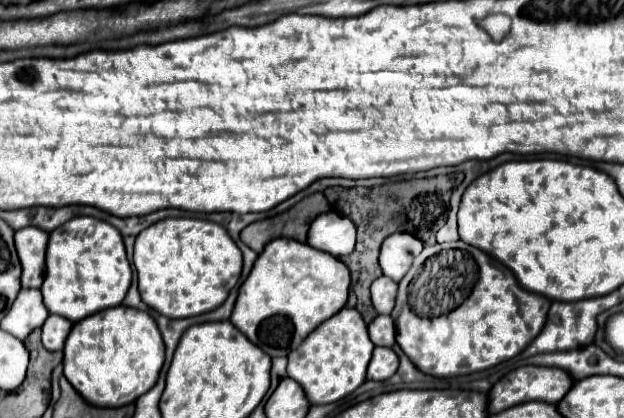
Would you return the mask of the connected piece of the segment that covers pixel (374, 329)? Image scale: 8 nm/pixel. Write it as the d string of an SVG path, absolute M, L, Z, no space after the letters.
M377 316L369 324L369 338L375 346L393 346L395 344L395 324L391 316Z

